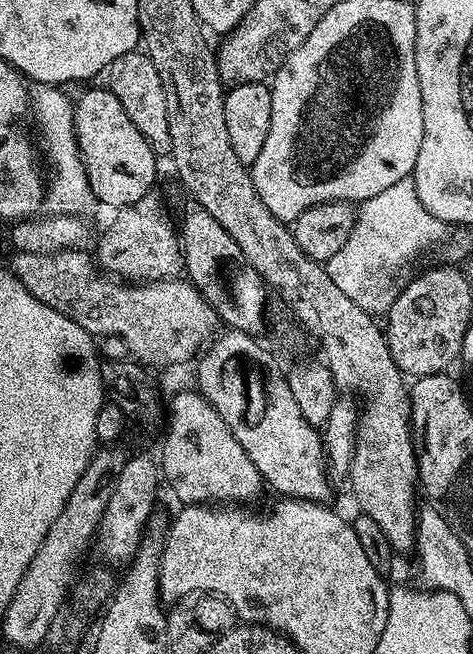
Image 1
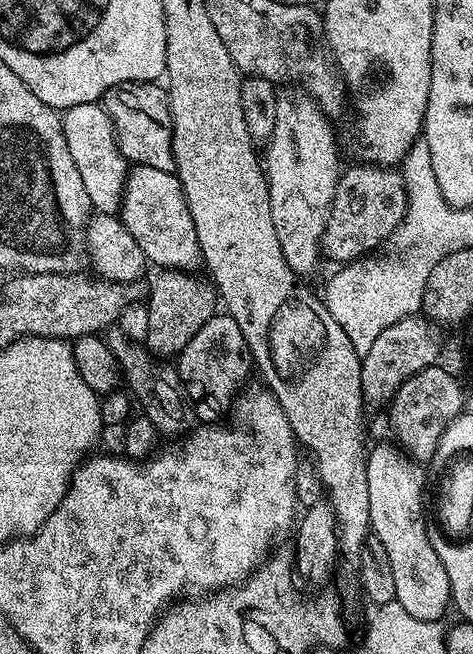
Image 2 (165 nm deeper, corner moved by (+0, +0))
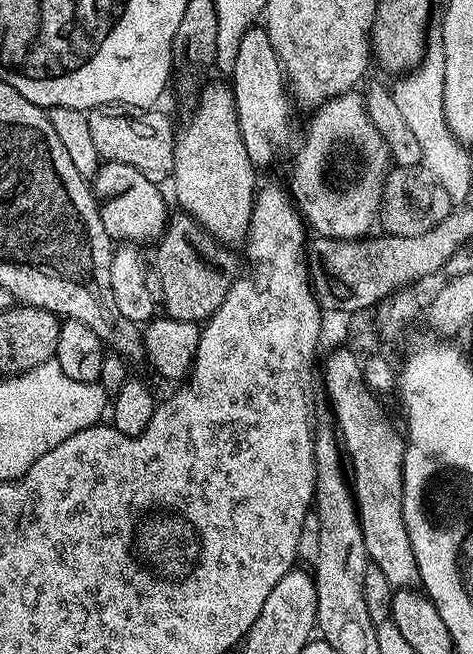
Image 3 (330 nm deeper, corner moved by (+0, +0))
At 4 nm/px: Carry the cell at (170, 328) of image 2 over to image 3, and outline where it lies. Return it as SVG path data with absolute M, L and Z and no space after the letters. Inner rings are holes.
M187 214L173 215L170 223L165 227L164 235L160 237L156 248L156 264L154 270L162 280L164 298L162 308L169 317L174 320L195 320L197 322L207 321L222 306L226 294L230 290L232 281L238 275L236 269L236 256L231 247L214 239L205 228Z

